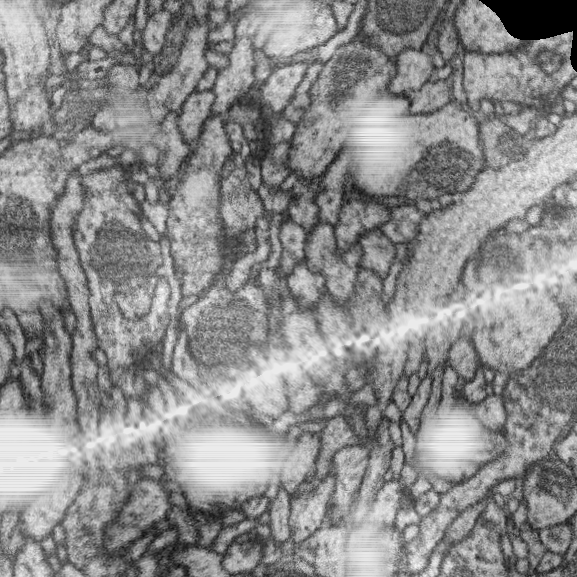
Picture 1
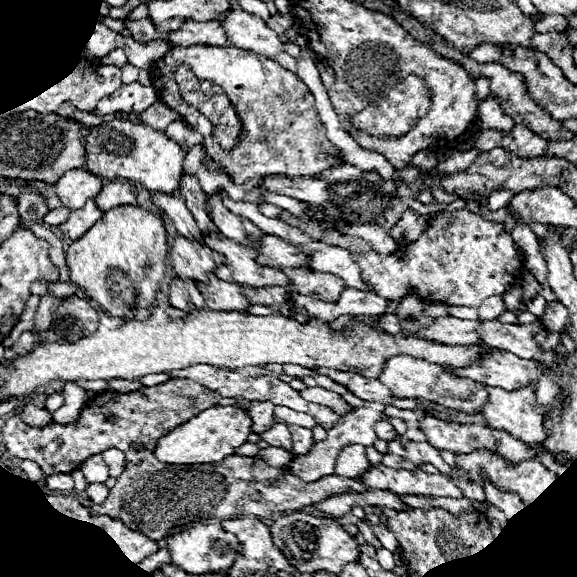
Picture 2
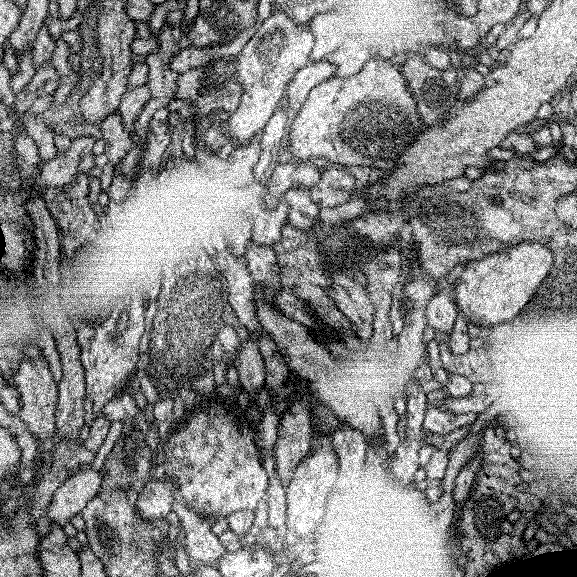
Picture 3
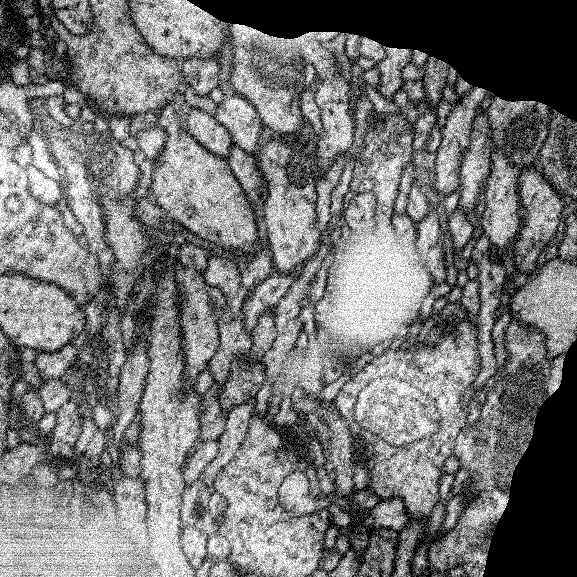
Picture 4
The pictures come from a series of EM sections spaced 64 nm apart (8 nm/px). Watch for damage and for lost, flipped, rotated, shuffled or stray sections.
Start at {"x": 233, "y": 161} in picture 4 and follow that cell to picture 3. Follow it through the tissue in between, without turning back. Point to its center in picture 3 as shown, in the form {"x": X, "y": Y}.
{"x": 306, "y": 79}

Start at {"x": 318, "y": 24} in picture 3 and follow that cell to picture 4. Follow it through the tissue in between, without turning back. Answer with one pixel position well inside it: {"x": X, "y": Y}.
{"x": 236, "y": 114}

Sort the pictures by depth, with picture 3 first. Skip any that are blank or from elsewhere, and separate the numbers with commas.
3, 1, 2, 4

